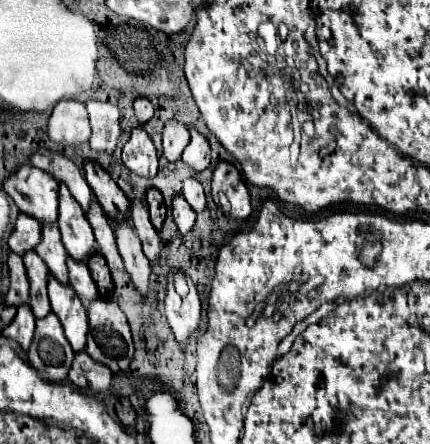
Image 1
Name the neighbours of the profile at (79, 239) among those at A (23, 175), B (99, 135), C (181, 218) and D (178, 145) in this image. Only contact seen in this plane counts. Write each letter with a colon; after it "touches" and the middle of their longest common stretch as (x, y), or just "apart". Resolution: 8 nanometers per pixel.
A: touches (58, 203)
B: apart
C: apart
D: apart

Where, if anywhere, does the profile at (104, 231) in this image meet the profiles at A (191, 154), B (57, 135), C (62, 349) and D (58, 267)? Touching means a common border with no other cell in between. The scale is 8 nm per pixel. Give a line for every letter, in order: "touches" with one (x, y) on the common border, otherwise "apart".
A: apart
B: apart
C: apart
D: apart

